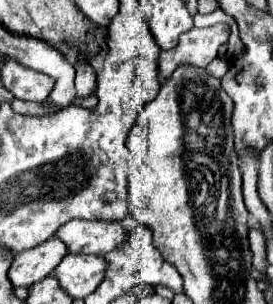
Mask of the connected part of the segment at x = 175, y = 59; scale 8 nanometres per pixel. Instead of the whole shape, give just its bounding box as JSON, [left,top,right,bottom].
[159,25,229,79]

